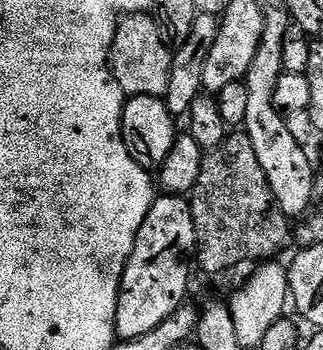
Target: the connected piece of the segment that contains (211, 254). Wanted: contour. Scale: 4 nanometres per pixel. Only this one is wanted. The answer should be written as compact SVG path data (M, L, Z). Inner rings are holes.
M234 131L227 135L219 146L209 150L203 156L200 167L200 179L196 179L196 187L188 197L192 219L196 223L198 244L196 261L202 264L206 273L222 273L225 269L234 269L245 261L262 263L274 259L290 245L291 218L284 215L274 203L272 187L264 175L264 167L260 167L260 159L256 159L256 151L252 148L252 139L244 131Z

